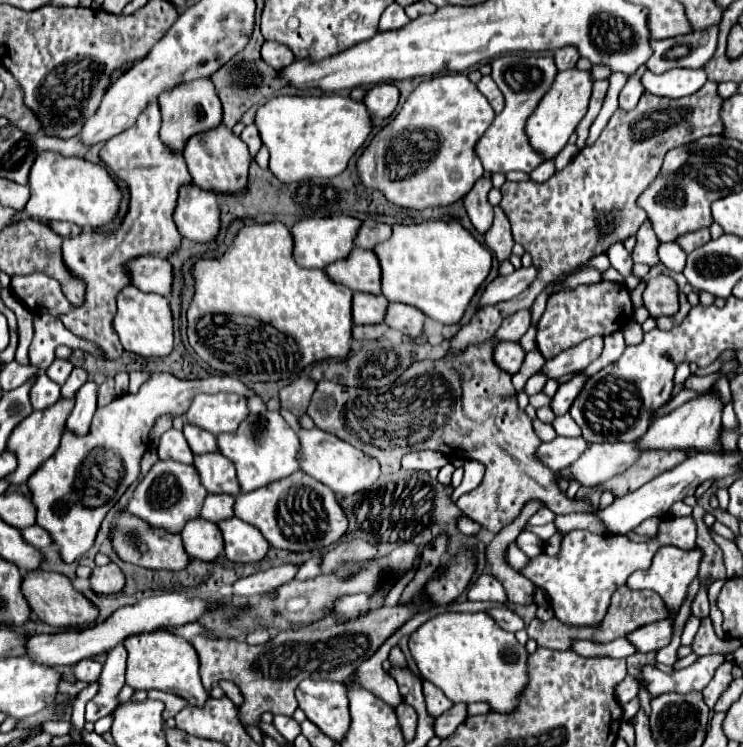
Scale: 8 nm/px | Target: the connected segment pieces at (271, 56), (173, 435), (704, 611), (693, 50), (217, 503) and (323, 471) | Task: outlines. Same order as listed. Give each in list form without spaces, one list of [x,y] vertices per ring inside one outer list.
[[[265,41],[263,49],[261,49],[261,57],[275,71],[285,69],[287,65],[291,65],[295,61],[291,49],[287,45],[283,45],[283,43],[277,43],[277,41]]]
[[[169,429],[163,433],[161,443],[159,443],[159,459],[173,459],[179,463],[191,463],[193,461],[193,453],[191,453],[181,431]]]
[[[705,587],[699,589],[699,593],[697,593],[697,597],[695,597],[693,605],[691,605],[691,611],[693,611],[693,615],[695,615],[697,619],[705,619],[705,617],[709,617],[709,599],[707,599],[707,591],[705,591]]]
[[[719,27],[707,29],[703,33],[693,31],[687,37],[675,37],[667,41],[651,41],[653,55],[647,61],[647,69],[651,73],[665,73],[675,67],[697,69],[705,65],[717,47]]]
[[[207,495],[201,507],[201,517],[207,521],[223,521],[223,519],[231,519],[233,517],[233,501],[235,497],[231,495]]]
[[[313,427],[309,431],[301,429],[299,441],[301,441],[301,449],[299,449],[301,471],[305,471],[313,479],[321,481],[323,485],[327,485],[337,497],[345,497],[345,495],[369,489],[379,477],[379,463],[373,457],[367,457],[353,445],[337,439],[335,435],[331,435],[327,431],[321,431],[317,427]]]

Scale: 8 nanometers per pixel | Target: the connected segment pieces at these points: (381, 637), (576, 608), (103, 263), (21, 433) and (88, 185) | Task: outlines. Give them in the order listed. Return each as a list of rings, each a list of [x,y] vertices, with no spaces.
[[[409,601],[397,607],[383,607],[379,613],[371,613],[371,617],[359,617],[359,621],[349,621],[347,625],[339,625],[335,617],[327,617],[301,629],[279,631],[277,637],[255,647],[237,639],[211,639],[203,635],[197,635],[191,643],[199,655],[199,673],[205,689],[211,691],[211,687],[221,679],[239,685],[245,697],[245,703],[239,709],[241,723],[257,725],[265,711],[271,711],[273,715],[293,715],[297,709],[295,689],[307,677],[343,683],[415,613],[415,603]]]
[[[665,517],[661,519],[659,533],[647,543],[635,543],[627,535],[603,537],[591,531],[571,531],[563,537],[561,551],[557,557],[547,557],[541,553],[531,559],[523,569],[523,575],[543,587],[549,593],[549,601],[555,617],[569,627],[599,627],[609,609],[609,599],[613,591],[627,581],[633,571],[647,569],[651,557],[661,545],[675,545],[679,549],[695,547],[695,521],[693,517]]]
[[[149,101],[147,109],[137,117],[135,125],[111,141],[107,141],[101,149],[103,163],[129,185],[131,203],[129,213],[121,227],[115,233],[95,233],[85,229],[81,235],[63,239],[61,259],[69,273],[85,283],[85,301],[83,305],[73,305],[61,291],[61,283],[43,273],[31,275],[13,275],[11,291],[15,297],[31,311],[39,313],[39,307],[53,317],[57,317],[73,335],[93,341],[105,359],[119,359],[123,347],[117,335],[111,329],[111,317],[115,315],[115,293],[129,285],[129,277],[123,265],[139,255],[155,253],[165,257],[169,251],[179,249],[181,235],[175,229],[171,213],[175,211],[175,201],[179,195],[179,187],[191,183],[191,175],[183,157],[171,151],[159,137],[161,129],[161,111],[157,101]]]
[[[61,397],[55,405],[51,405],[51,409],[31,413],[27,419],[23,419],[15,427],[15,433],[11,433],[11,441],[9,441],[7,449],[15,449],[15,455],[19,457],[19,465],[17,465],[15,473],[11,473],[11,477],[7,477],[9,483],[25,483],[31,477],[31,473],[35,473],[59,449],[61,435],[65,429],[65,421],[67,421],[73,405],[75,405],[75,399],[63,399]]]
[[[41,153],[31,167],[29,173],[29,187],[31,197],[27,205],[15,213],[15,217],[9,223],[17,223],[21,219],[37,219],[37,221],[69,221],[79,225],[81,229],[99,229],[103,225],[109,225],[121,205],[121,189],[115,183],[115,179],[109,175],[109,171],[103,165],[91,163],[81,157],[59,157],[55,153]]]

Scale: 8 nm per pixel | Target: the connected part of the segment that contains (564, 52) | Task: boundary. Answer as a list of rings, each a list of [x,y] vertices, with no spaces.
[[[557,49],[555,51],[555,65],[557,71],[565,71],[565,69],[573,69],[577,63],[579,55],[575,53],[575,49]]]

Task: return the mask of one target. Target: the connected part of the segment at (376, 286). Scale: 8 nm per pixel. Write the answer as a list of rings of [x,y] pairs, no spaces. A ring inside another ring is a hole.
[[[355,247],[345,259],[327,265],[325,273],[333,283],[347,285],[351,291],[381,293],[381,269],[373,251]]]

